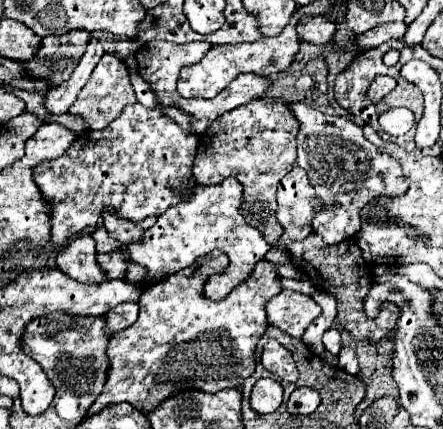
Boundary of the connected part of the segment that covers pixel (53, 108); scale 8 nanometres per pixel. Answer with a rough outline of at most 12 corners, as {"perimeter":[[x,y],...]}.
{"perimeter":[[92,39],[84,57],[64,85],[50,89],[44,109],[66,113],[104,55],[102,43]]}

